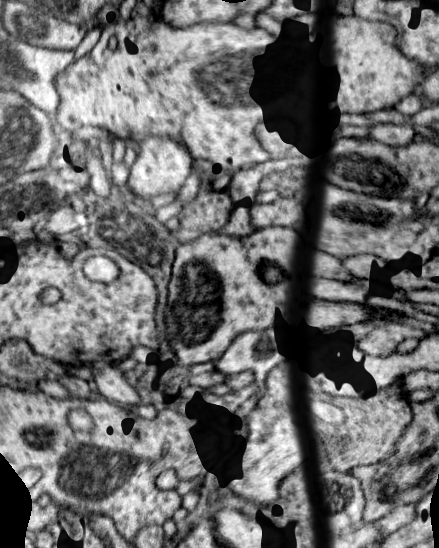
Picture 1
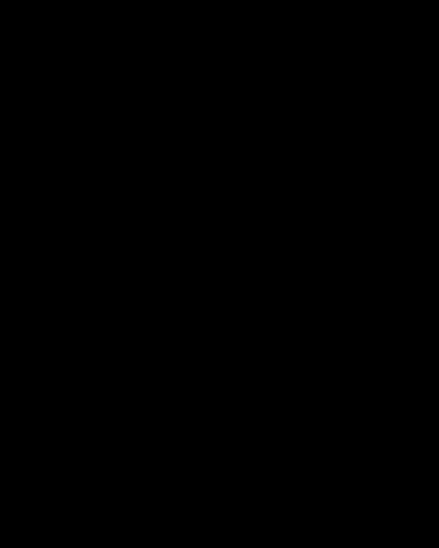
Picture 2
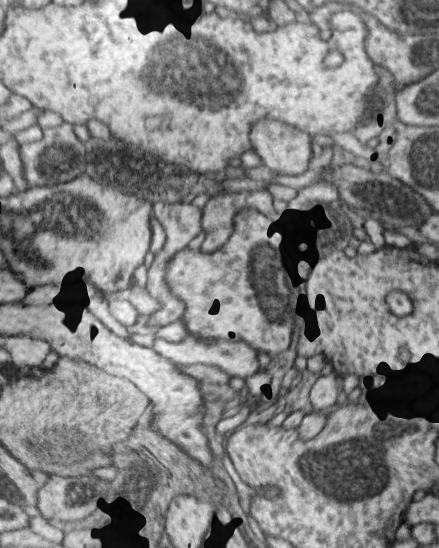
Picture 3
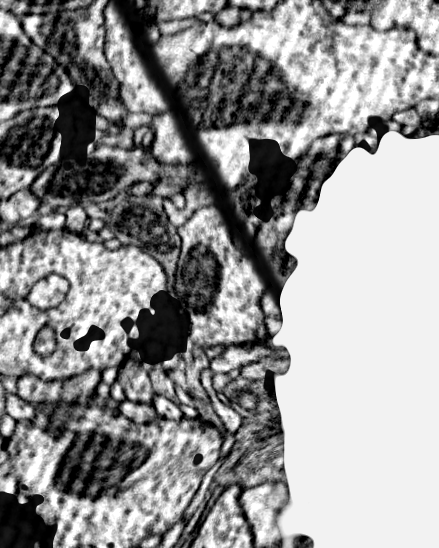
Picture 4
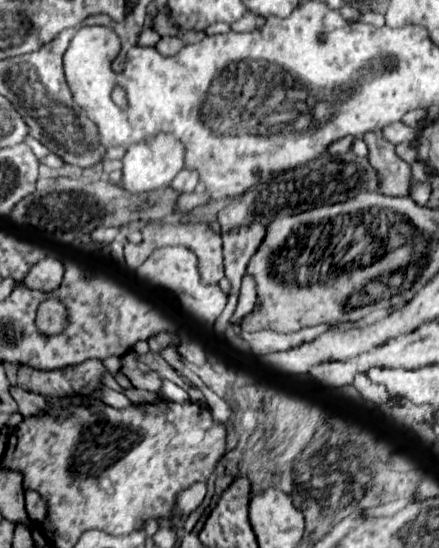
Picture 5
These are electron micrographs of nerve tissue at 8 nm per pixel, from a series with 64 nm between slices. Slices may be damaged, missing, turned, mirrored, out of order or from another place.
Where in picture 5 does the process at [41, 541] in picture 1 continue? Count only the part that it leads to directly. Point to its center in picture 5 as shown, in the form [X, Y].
[0, 538]

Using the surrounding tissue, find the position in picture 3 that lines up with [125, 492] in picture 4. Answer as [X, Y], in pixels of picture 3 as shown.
[313, 500]

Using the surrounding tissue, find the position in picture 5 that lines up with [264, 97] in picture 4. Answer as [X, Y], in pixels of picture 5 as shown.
[280, 104]

